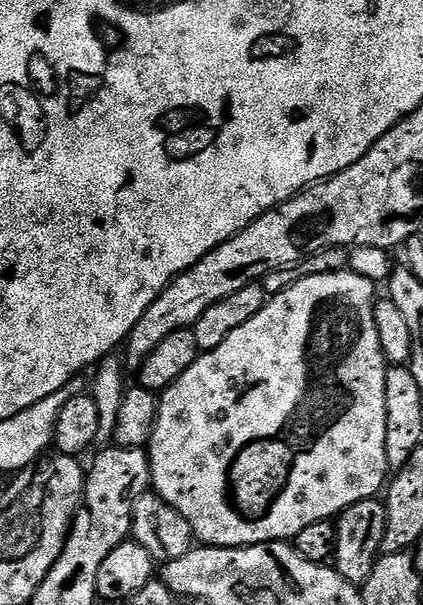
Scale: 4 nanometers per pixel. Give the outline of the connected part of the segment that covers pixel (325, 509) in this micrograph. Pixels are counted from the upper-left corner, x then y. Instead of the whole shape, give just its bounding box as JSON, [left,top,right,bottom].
[150,268,390,547]

